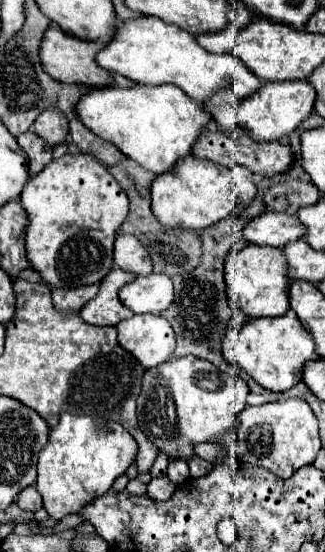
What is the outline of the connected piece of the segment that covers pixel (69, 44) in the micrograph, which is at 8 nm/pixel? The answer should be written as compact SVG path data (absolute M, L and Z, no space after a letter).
M49 27L41 39L39 57L41 57L41 65L45 73L61 83L77 83L77 85L87 85L87 87L131 87L135 85L133 81L129 81L127 77L119 73L101 69L95 63L95 53L99 49L103 49L103 43L99 41L83 41L77 37L67 37L59 27Z

